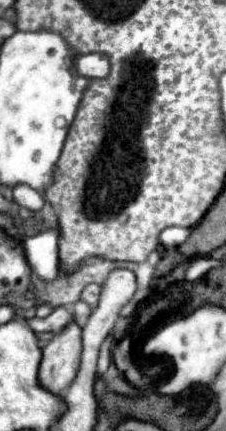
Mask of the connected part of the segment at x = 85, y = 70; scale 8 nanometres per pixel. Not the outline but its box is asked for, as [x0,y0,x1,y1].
[76,53,110,79]

